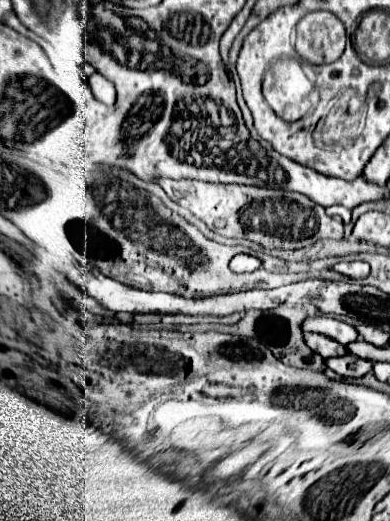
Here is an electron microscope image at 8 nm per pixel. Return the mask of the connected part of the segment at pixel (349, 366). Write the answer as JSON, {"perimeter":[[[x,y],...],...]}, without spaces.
{"perimeter":[[[349,353],[347,355],[341,355],[341,357],[325,359],[325,365],[329,369],[333,369],[341,377],[363,377],[373,367],[373,363],[369,363],[365,359],[359,359],[359,357],[353,357]]]}

